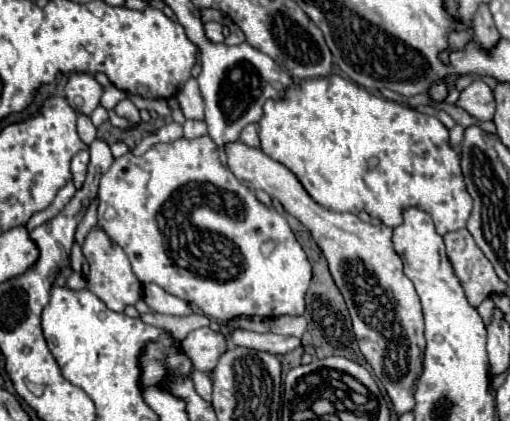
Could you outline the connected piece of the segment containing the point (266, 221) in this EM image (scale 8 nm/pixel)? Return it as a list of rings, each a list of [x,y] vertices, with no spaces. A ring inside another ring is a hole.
[[[203,135],[203,137],[197,137],[197,139],[181,137],[181,139],[173,141],[173,143],[153,145],[141,157],[135,157],[133,153],[127,153],[123,157],[115,159],[111,169],[101,177],[97,199],[99,199],[97,227],[101,231],[105,231],[107,237],[127,253],[129,261],[133,265],[133,273],[137,275],[137,279],[141,283],[155,283],[155,285],[163,287],[167,293],[171,293],[175,297],[181,297],[187,303],[195,303],[209,319],[217,319],[217,321],[223,321],[223,323],[227,323],[227,321],[231,321],[235,317],[255,317],[255,315],[259,315],[259,317],[271,317],[273,319],[273,317],[281,317],[281,315],[303,315],[305,313],[305,295],[307,295],[313,271],[311,271],[311,263],[309,263],[303,247],[295,239],[287,219],[281,213],[277,213],[273,207],[263,205],[249,187],[239,183],[235,179],[235,175],[231,175],[231,171],[225,169],[225,165],[219,159],[217,147],[215,147],[215,143],[213,143],[213,139],[209,135]],[[107,205],[115,213],[109,219],[107,219],[107,213],[105,213]]]

